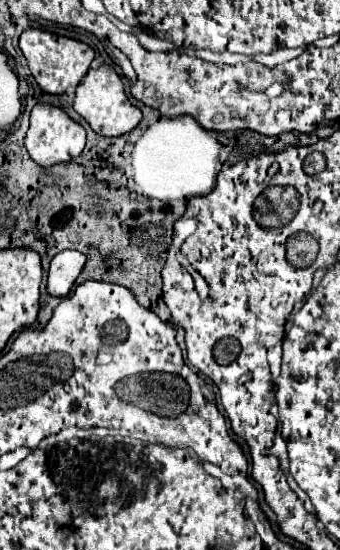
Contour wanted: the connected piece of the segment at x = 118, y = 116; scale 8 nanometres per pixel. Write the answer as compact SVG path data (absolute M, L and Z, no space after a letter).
M101 64L95 70L91 68L83 76L83 80L77 84L73 108L101 136L121 136L125 132L131 132L141 122L141 110L129 102L119 74L115 72L113 66L107 66L107 64Z

